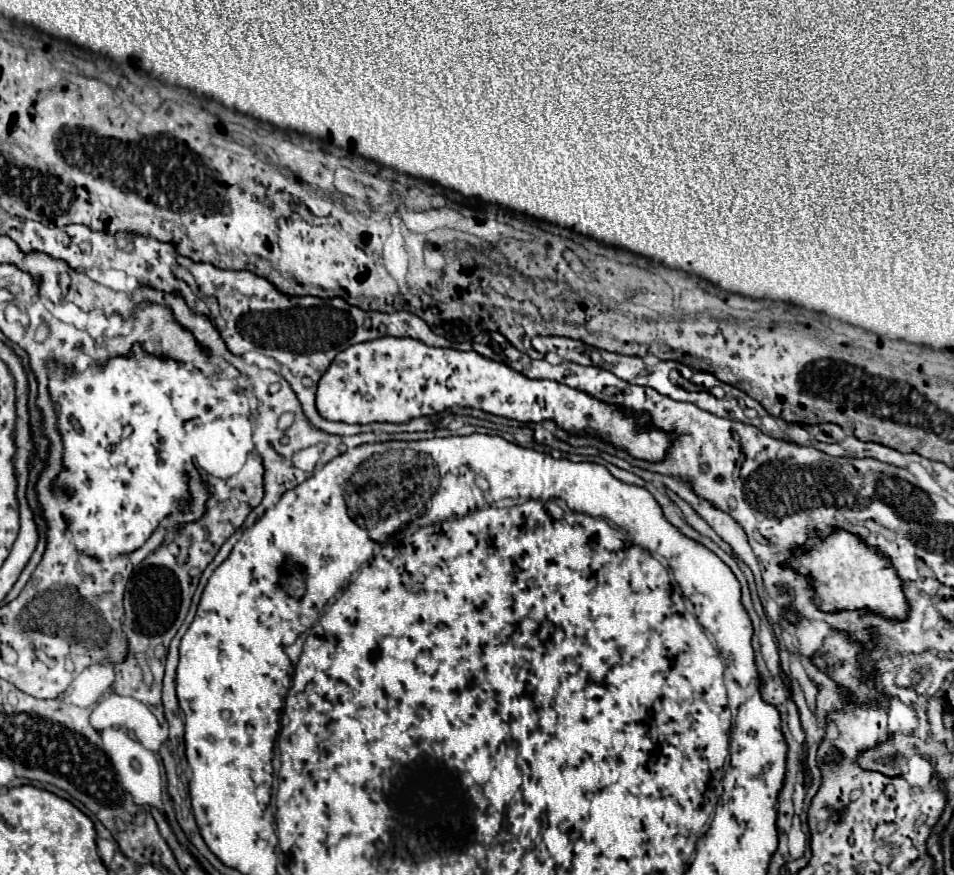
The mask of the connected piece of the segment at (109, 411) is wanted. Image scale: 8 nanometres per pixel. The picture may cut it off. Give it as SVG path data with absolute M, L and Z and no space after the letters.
M134 343L134 347L130 349L128 355L112 357L104 365L92 363L86 371L78 371L76 367L58 367L56 363L48 363L48 393L50 393L56 409L58 409L58 431L62 435L62 445L64 445L64 455L62 455L62 467L64 469L54 479L54 489L70 493L62 515L68 523L70 541L82 555L88 555L88 557L94 557L94 559L106 559L106 561L120 557L120 555L128 555L128 553L140 549L146 543L146 539L156 531L158 523L164 517L168 517L174 511L186 511L190 507L192 497L190 497L190 491L188 491L188 473L184 469L186 453L180 447L178 429L182 427L182 423L196 419L196 417L202 417L210 409L214 389L212 389L212 381L208 377L204 377L194 367L182 365L182 361L174 361L174 359L168 359L168 357L146 353L140 343Z

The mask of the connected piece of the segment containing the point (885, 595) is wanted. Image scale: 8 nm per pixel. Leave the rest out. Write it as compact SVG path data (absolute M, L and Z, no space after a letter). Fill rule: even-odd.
M832 533L832 537L824 537L822 547L818 549L812 545L808 557L804 557L804 565L800 565L800 573L812 577L822 611L868 607L884 617L896 619L902 619L908 611L900 577L892 565L888 565L884 557L876 557L872 549L864 549L864 545L860 545L856 537L848 537L848 533Z

